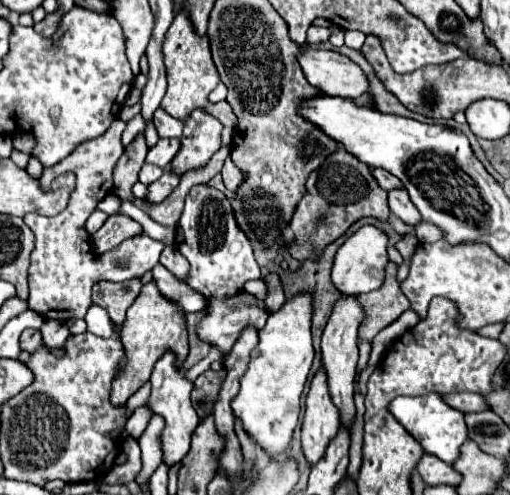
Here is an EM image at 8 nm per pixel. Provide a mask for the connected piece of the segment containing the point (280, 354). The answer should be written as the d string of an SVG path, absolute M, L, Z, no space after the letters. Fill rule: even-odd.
M298 292L292 298L284 302L284 306L268 316L266 326L260 330L260 342L256 350L252 350L252 360L248 364L246 374L240 378L240 392L232 400L232 410L234 416L238 416L244 424L244 430L272 456L276 458L278 454L288 452L292 432L298 424L298 414L300 414L300 396L314 360L314 348L312 348L312 314L314 314L314 296L312 292Z

